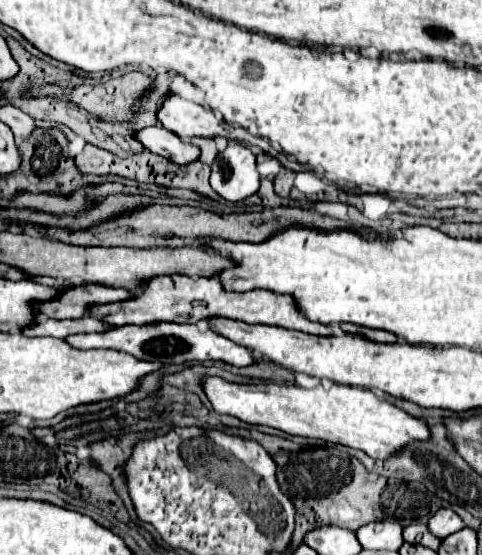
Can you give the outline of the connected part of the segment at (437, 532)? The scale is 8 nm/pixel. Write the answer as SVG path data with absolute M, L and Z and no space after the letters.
M440 508L440 510L430 518L428 528L430 528L430 532L432 532L434 536L446 538L446 536L462 530L462 528L464 528L464 522L462 522L462 518L460 518L456 512L452 512L452 510L448 510L448 508Z

